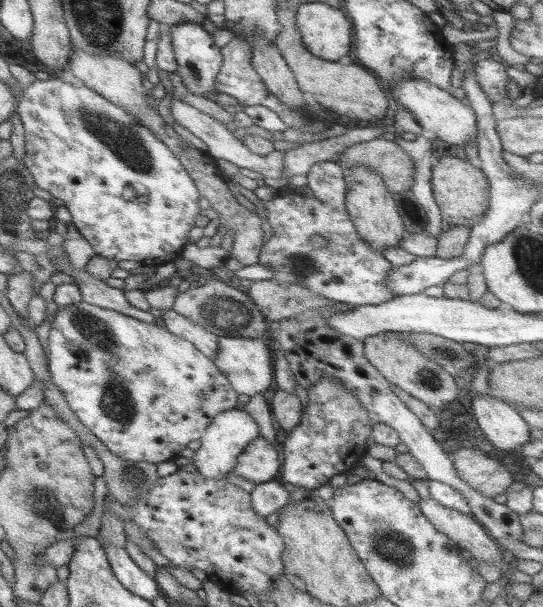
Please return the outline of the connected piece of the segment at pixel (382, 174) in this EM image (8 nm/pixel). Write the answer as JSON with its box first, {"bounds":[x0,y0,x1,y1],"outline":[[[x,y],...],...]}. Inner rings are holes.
{"bounds":[333,138,415,195],"outline":[[[379,138],[359,143],[343,151],[333,161],[344,171],[353,166],[374,171],[393,195],[410,191],[415,183],[415,164],[395,141]]]}

